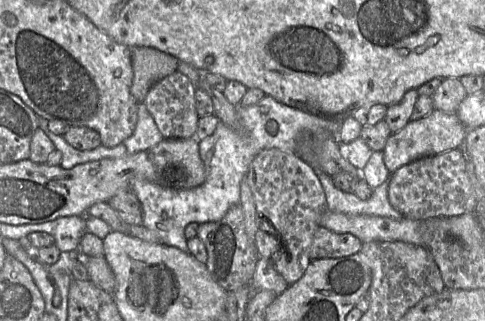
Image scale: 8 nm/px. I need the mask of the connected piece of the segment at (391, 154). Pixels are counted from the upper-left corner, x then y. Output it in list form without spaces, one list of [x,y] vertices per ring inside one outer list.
[[[434,108],[428,115],[418,120],[410,120],[402,129],[389,136],[382,150],[384,164],[393,173],[403,165],[422,157],[459,148],[463,145],[467,131],[456,113]]]

